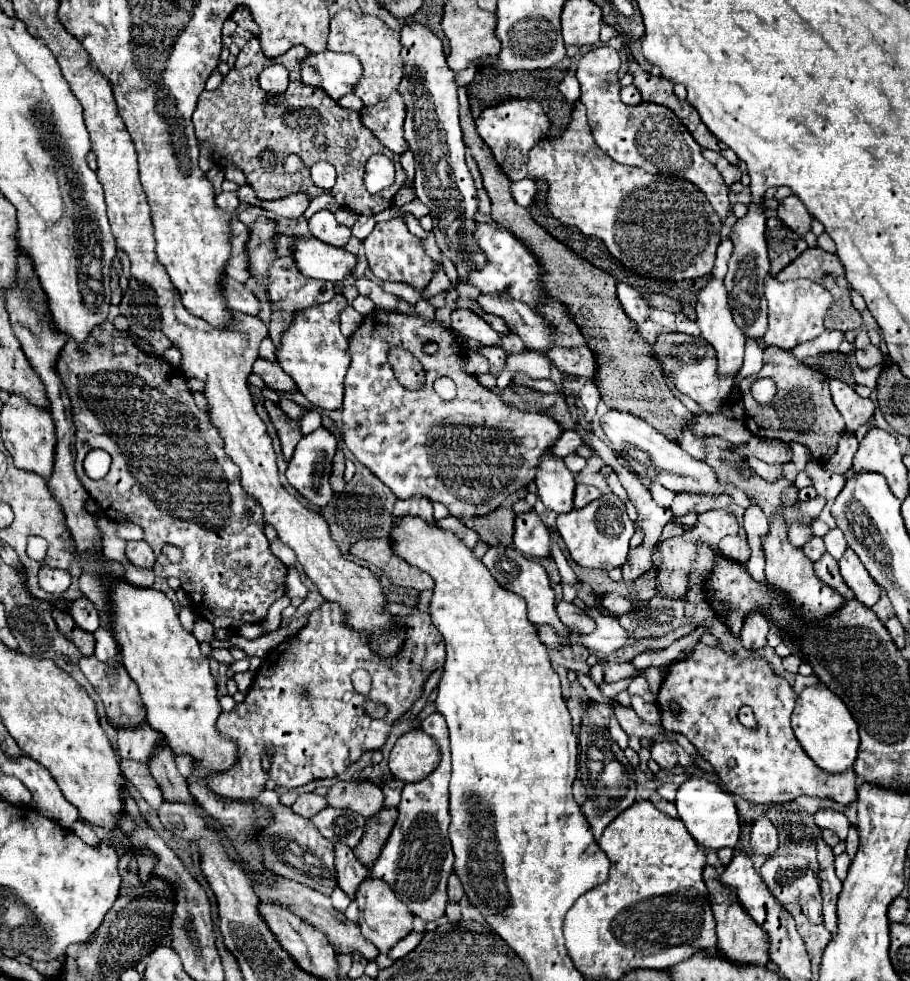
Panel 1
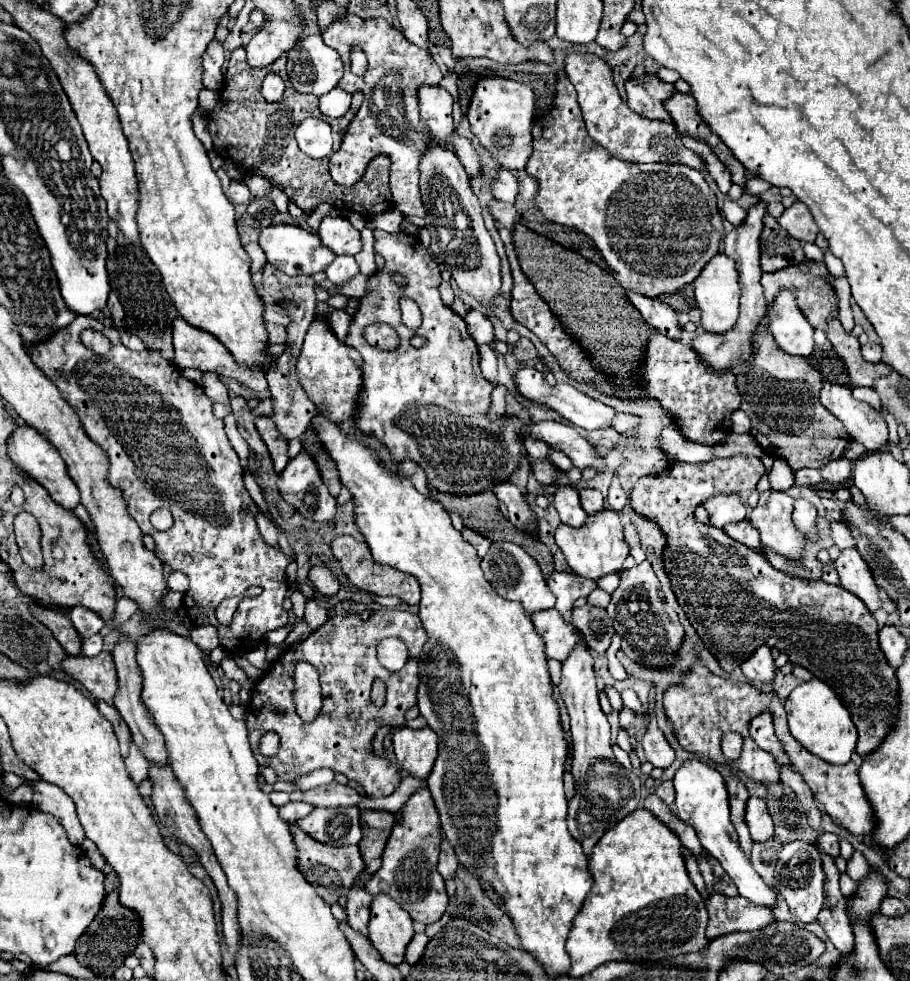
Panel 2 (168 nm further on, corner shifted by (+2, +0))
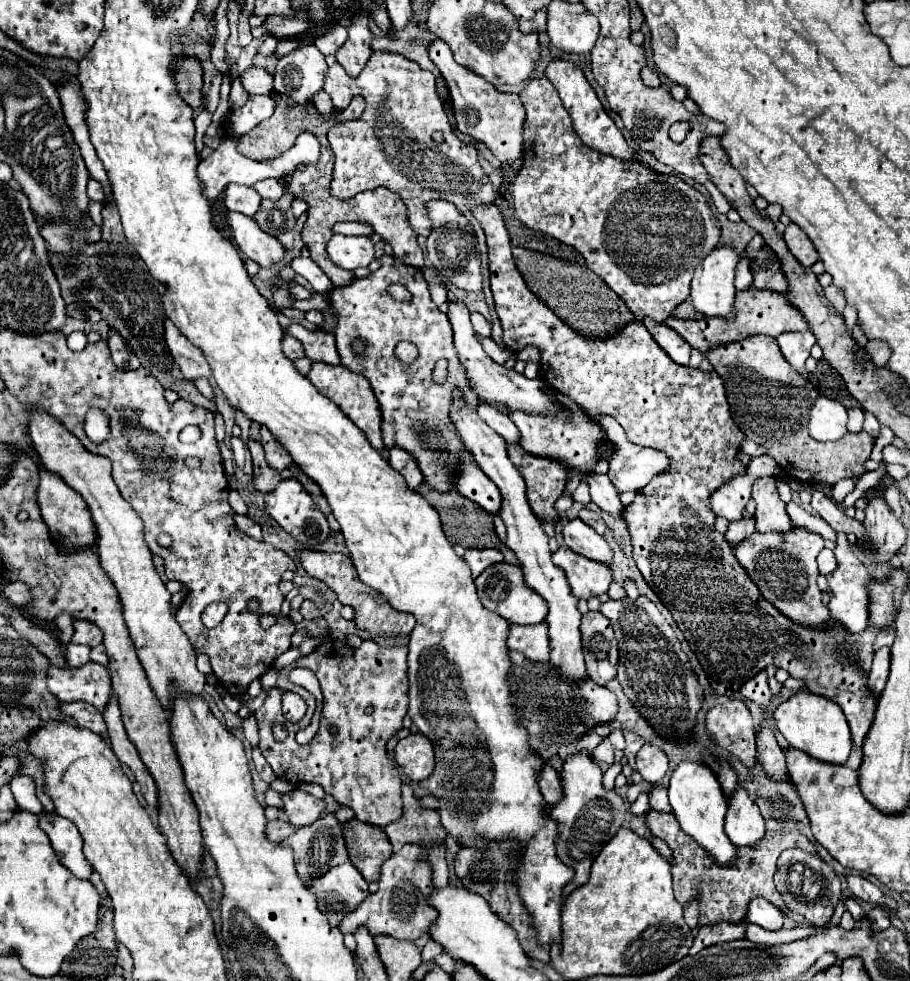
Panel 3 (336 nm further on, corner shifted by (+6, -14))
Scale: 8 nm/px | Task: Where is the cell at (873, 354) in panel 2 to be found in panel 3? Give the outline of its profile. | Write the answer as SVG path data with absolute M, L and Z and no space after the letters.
M868 341L866 343L866 351L872 359L872 363L876 363L876 367L886 367L888 359L890 359L890 347L882 341Z

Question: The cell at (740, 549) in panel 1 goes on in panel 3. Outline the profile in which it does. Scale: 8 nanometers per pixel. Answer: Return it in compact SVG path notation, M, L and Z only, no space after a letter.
M748 517L748 519L740 519L740 521L730 523L724 537L734 547L736 543L740 543L740 539L748 539L748 535L752 535L752 533L754 533L754 519Z

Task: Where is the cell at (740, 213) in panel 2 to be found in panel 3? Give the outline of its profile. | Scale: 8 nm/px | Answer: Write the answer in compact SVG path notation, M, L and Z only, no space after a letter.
M746 253L740 255L740 263L736 265L736 289L744 291L752 287L752 275L750 275L750 263Z

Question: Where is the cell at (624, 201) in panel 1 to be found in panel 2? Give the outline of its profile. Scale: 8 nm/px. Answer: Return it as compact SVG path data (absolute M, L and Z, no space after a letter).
M558 77L558 81L556 81L556 97L552 101L552 109L534 119L532 135L534 135L534 151L532 151L532 155L530 155L528 163L526 163L526 173L532 175L538 181L538 193L536 193L538 209L544 213L546 219L550 219L554 223L560 223L560 225L566 225L566 227L572 227L572 229L576 227L578 231L586 233L594 241L598 251L602 253L602 257L608 263L608 267L612 269L614 279L624 289L632 289L632 291L638 291L638 293L648 295L648 297L660 297L664 293L676 293L680 287L692 283L700 275L700 269L720 251L718 247L720 247L720 239L724 235L724 231L722 231L722 217L720 217L718 207L716 207L716 195L708 187L708 183L704 181L704 175L700 171L696 171L696 169L686 167L686 165L672 165L672 163L628 163L628 161L620 161L620 159L612 157L602 145L598 145L586 133L586 127L584 127L584 121L582 121L582 111L580 111L578 101L576 101L574 85L566 77Z

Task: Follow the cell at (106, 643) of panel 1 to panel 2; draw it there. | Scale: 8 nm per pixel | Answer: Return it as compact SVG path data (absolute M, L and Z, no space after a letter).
M92 635L82 639L82 655L94 657L100 651L102 651L102 635Z

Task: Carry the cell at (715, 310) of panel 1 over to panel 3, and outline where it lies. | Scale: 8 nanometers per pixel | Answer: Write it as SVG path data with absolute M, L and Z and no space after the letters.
M716 247L710 255L706 255L706 259L696 267L694 277L692 277L692 303L696 307L696 311L704 313L706 317L722 317L732 321L736 315L734 309L734 267L738 263L740 255L732 251L732 247Z

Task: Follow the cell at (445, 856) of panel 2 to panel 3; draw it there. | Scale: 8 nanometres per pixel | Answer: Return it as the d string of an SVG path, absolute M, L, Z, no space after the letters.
M408 783L402 785L402 801L402 819L384 829L394 851L400 851L404 843L420 843L426 849L434 849L436 843L442 843L446 839L446 831L440 827L438 813L432 809L422 809Z

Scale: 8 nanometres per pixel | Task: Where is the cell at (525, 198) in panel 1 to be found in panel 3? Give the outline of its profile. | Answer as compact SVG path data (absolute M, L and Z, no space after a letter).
M372 51L364 71L356 79L348 77L348 73L344 71L344 67L340 67L334 55L328 55L326 63L328 63L328 75L326 75L324 91L330 95L330 99L338 109L346 109L348 101L352 101L352 97L356 95L362 95L366 99L366 109L360 119L334 125L328 131L328 141L336 157L334 177L330 183L332 197L352 199L360 191L386 187L402 197L408 209L410 227L424 237L430 233L430 219L424 207L428 199L452 201L460 209L460 213L468 213L472 207L478 207L478 205L494 203L496 189L490 183L488 175L480 175L482 171L478 171L482 169L478 165L478 151L474 149L474 145L466 145L456 137L454 129L448 123L444 105L438 97L436 79L430 71L422 69L416 61L410 61L404 55L392 53L392 51Z

